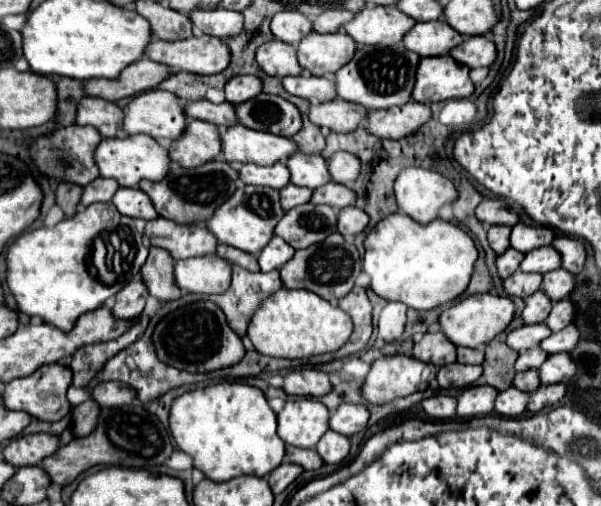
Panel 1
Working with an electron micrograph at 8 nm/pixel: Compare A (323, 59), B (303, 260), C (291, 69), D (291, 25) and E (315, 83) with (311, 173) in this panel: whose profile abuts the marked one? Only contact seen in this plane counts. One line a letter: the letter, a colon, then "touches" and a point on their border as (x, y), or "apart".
A: apart
B: apart
C: apart
D: apart
E: apart

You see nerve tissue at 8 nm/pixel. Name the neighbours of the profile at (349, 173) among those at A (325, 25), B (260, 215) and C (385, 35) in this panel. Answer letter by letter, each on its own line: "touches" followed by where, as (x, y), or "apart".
A: apart
B: apart
C: apart

